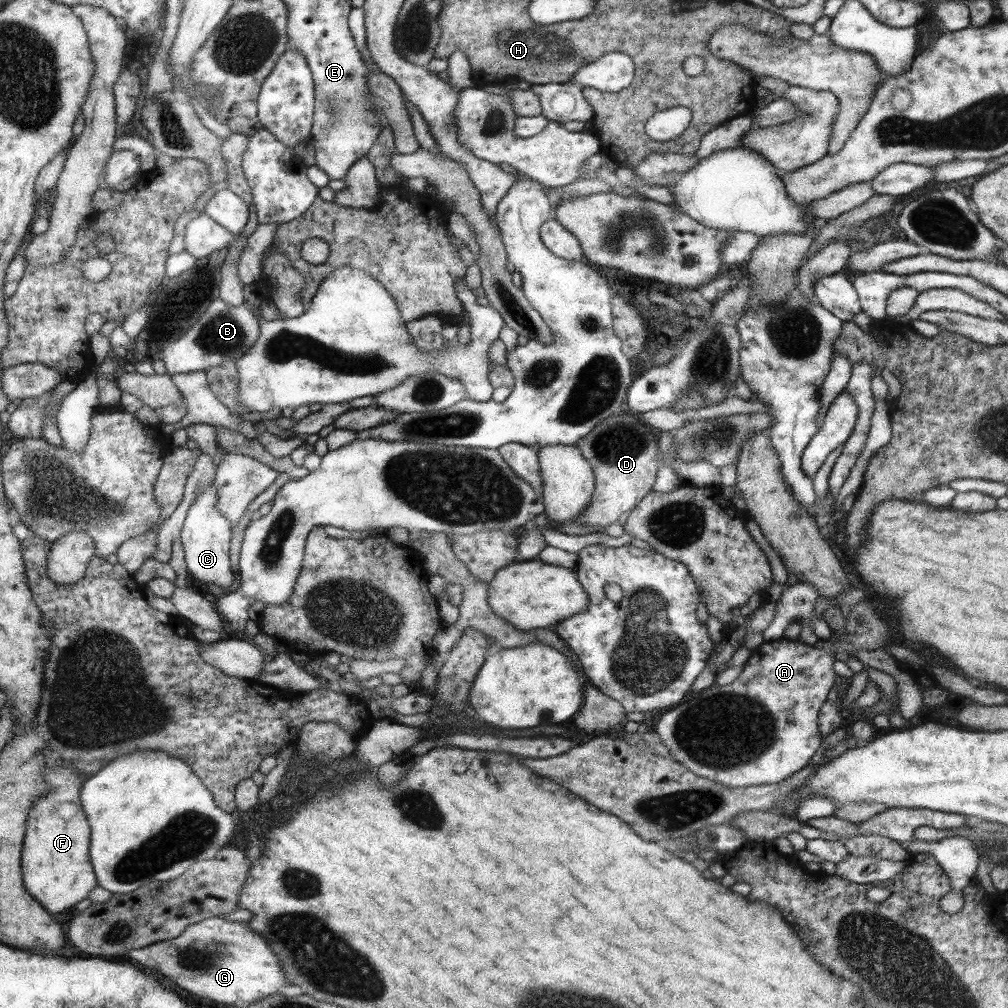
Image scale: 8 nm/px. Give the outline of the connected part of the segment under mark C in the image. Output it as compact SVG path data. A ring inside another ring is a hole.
M214 482L202 490L194 504L190 506L180 532L180 540L184 546L187 572L196 580L199 587L210 587L212 590L221 591L229 589L234 582L234 572L230 567L230 538L233 525L228 517L216 508L218 492Z

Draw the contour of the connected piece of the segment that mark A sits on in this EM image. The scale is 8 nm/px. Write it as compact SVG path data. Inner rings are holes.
M782 637L763 642L753 650L735 681L724 686L715 682L684 704L668 709L658 720L655 732L674 760L697 776L730 788L778 784L802 771L822 744L818 714L835 684L835 660L832 650L818 649L795 639Z

